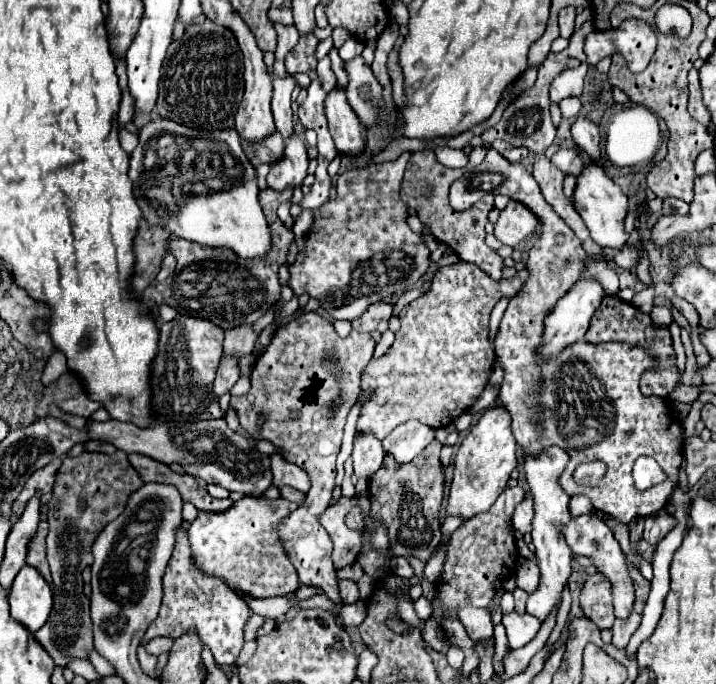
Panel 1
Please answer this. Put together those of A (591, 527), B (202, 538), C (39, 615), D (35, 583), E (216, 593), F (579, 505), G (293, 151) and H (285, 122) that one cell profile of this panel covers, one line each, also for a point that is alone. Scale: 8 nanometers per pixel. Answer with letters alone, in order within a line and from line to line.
A
B
C D
E
F
G
H

